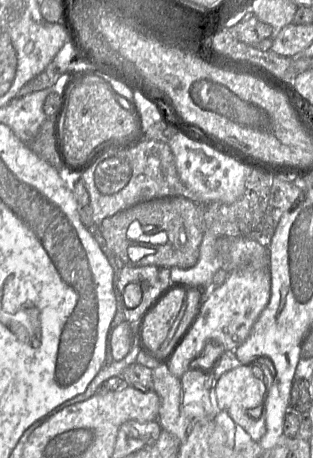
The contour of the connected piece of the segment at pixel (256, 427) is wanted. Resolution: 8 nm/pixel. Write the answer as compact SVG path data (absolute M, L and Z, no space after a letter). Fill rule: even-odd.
M252 362L223 374L216 385L217 406L228 412L234 423L257 442L266 432L266 401L274 381L275 374L271 373L266 365Z

